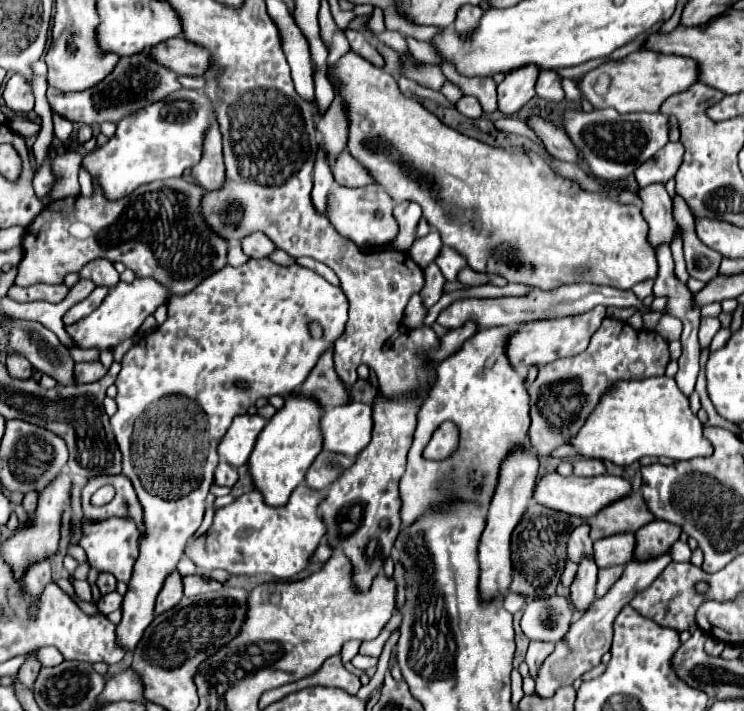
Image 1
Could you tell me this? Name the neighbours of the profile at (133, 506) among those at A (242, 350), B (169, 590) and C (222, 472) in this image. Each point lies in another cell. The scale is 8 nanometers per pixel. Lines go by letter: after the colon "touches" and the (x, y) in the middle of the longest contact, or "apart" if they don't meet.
A: touches (136, 496)
B: apart
C: apart

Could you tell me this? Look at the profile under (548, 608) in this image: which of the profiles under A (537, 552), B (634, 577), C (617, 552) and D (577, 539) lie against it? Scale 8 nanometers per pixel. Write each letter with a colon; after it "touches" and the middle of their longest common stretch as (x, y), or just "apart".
A: touches (540, 597)
B: touches (569, 629)
C: apart
D: apart

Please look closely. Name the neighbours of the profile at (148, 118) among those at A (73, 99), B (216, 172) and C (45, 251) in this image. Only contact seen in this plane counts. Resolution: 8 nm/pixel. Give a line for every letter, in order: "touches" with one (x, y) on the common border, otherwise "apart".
A: touches (147, 104)
B: touches (203, 146)
C: touches (135, 188)

